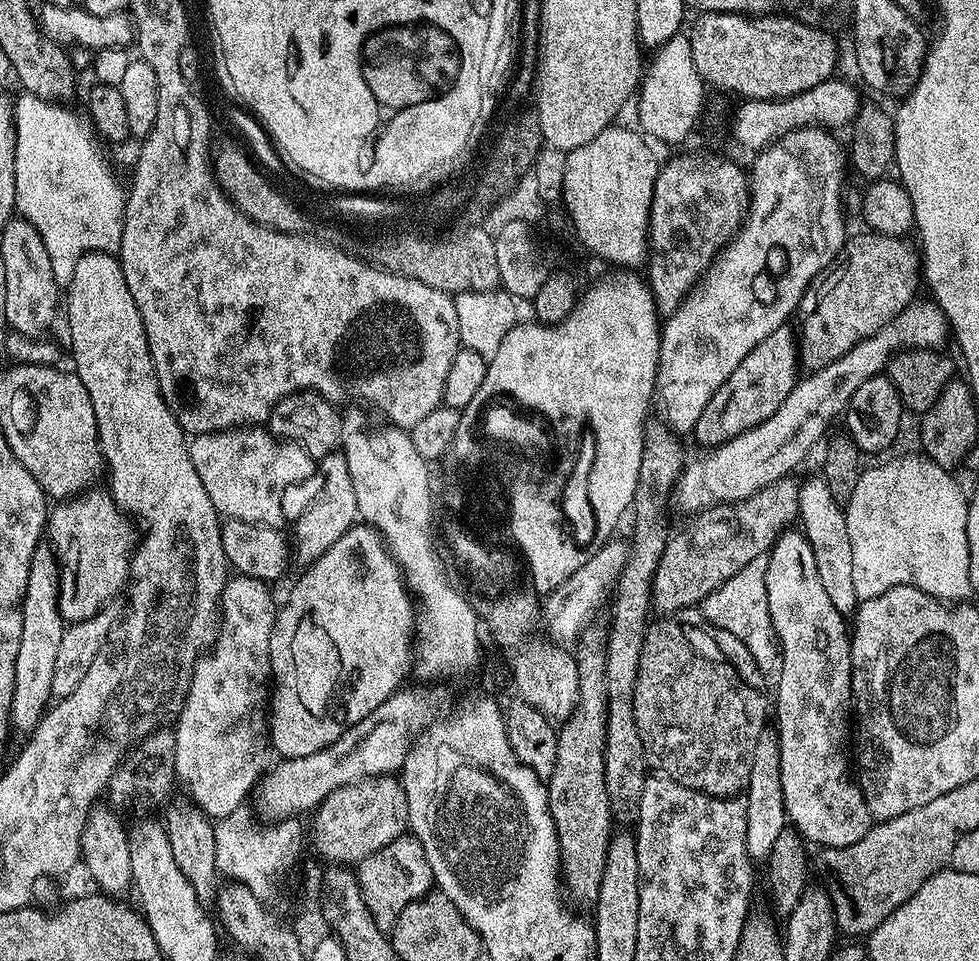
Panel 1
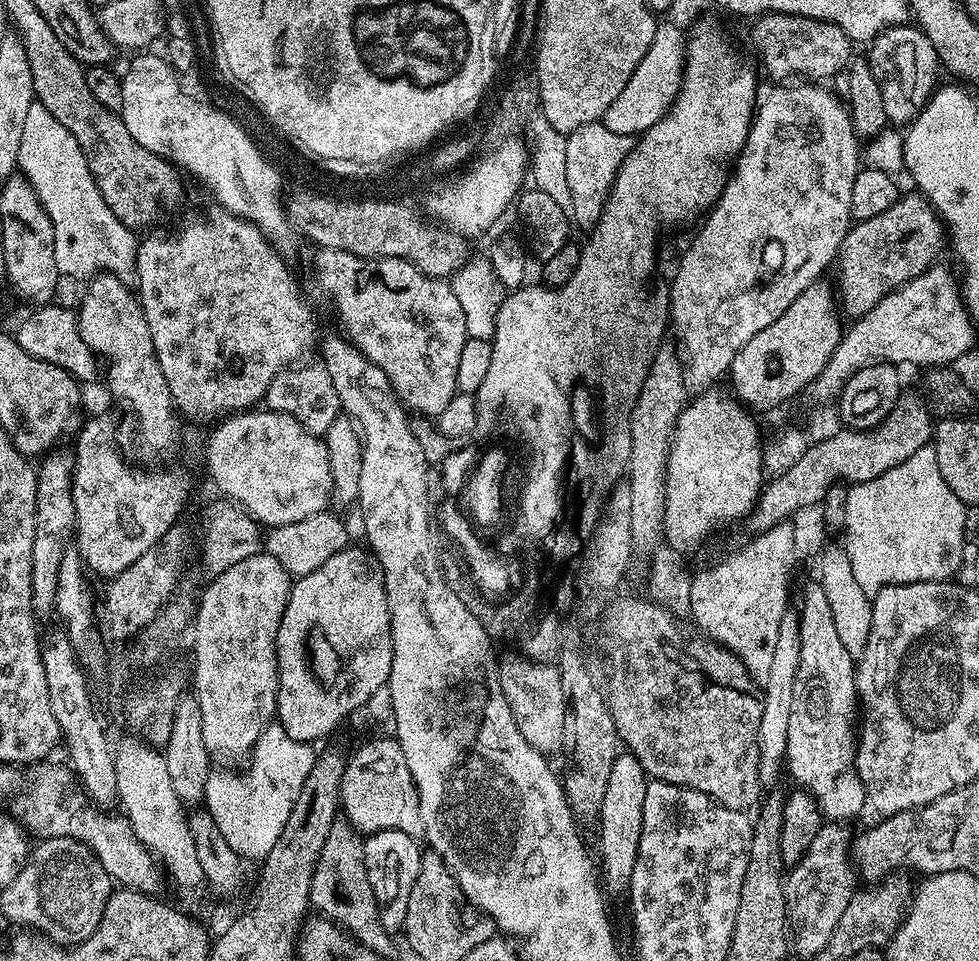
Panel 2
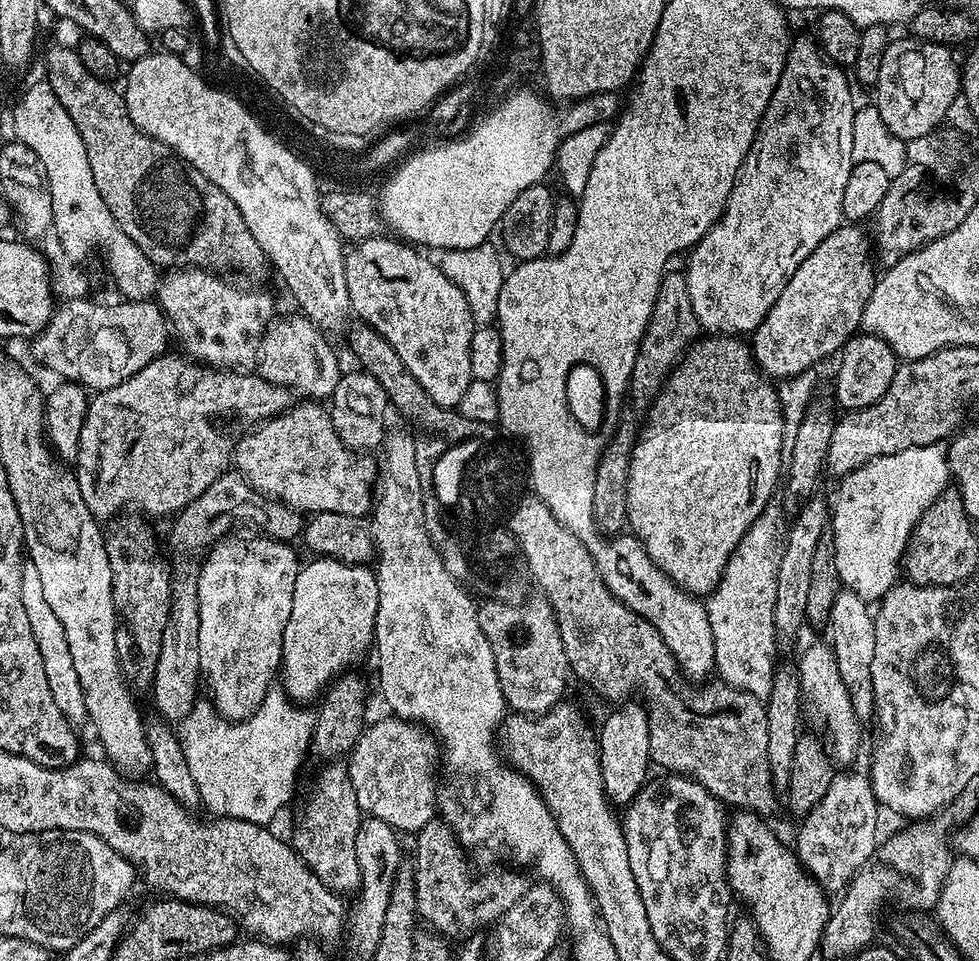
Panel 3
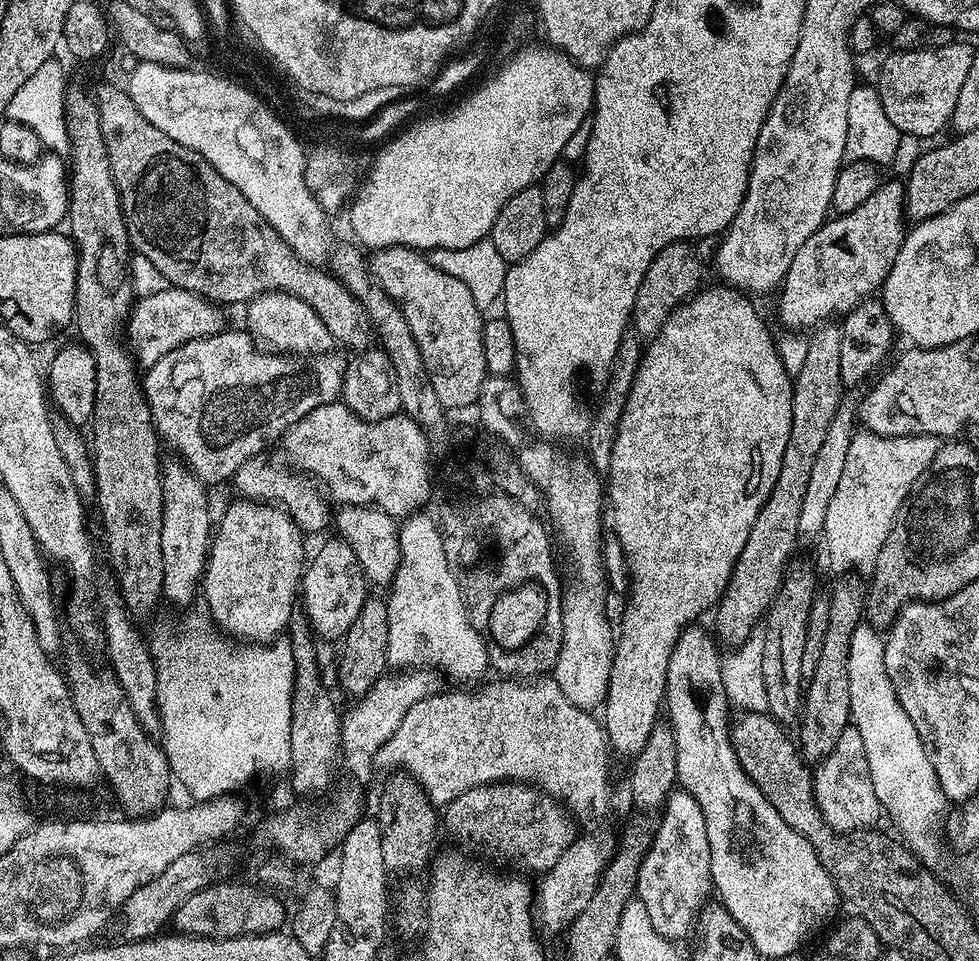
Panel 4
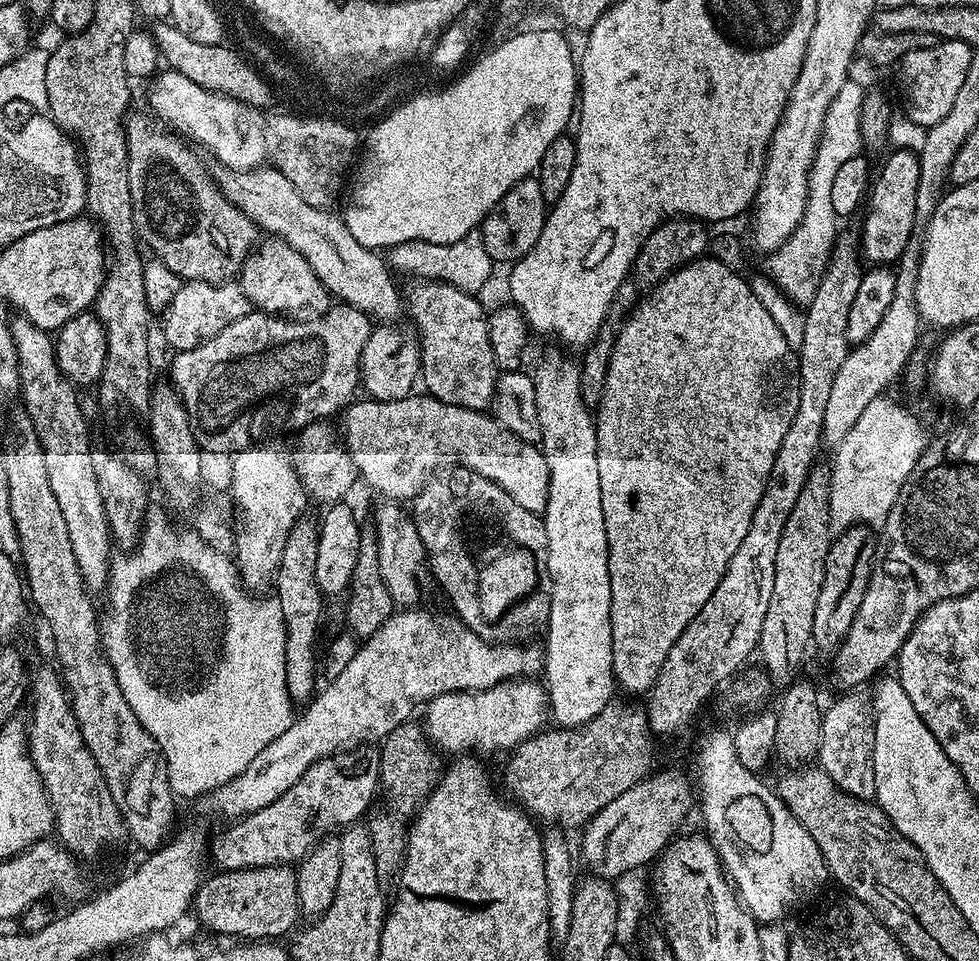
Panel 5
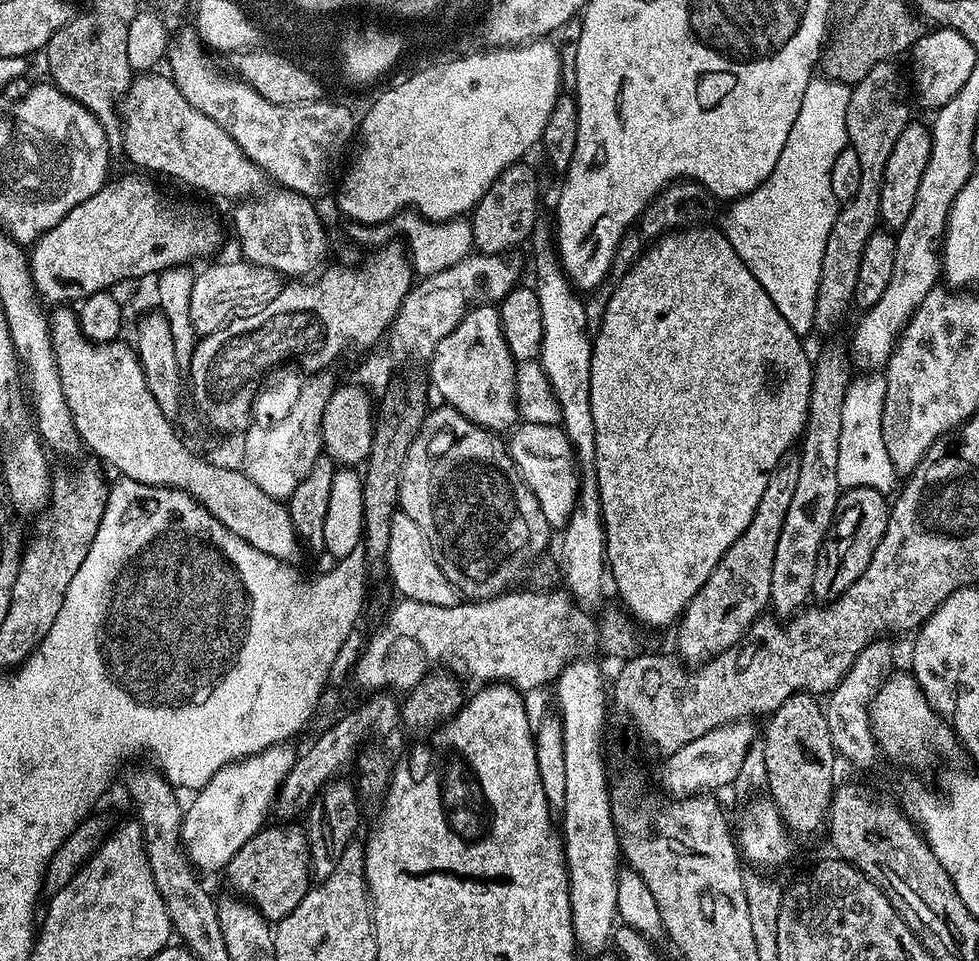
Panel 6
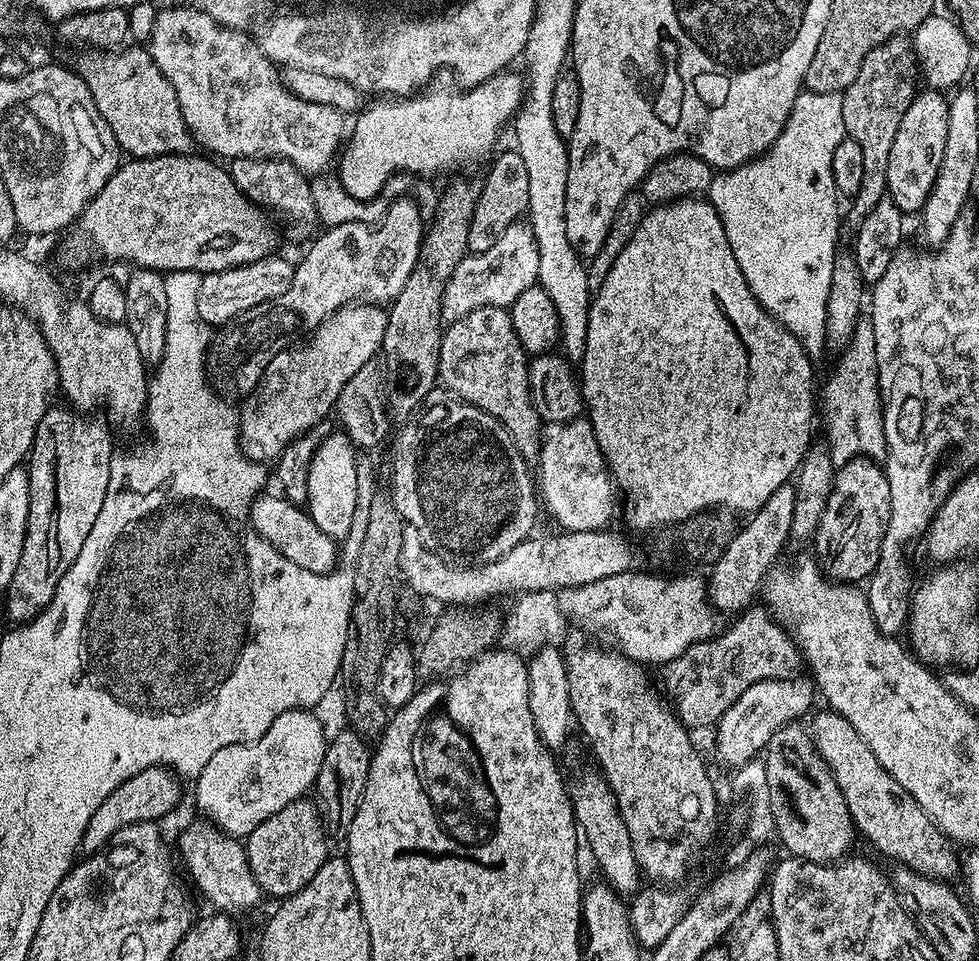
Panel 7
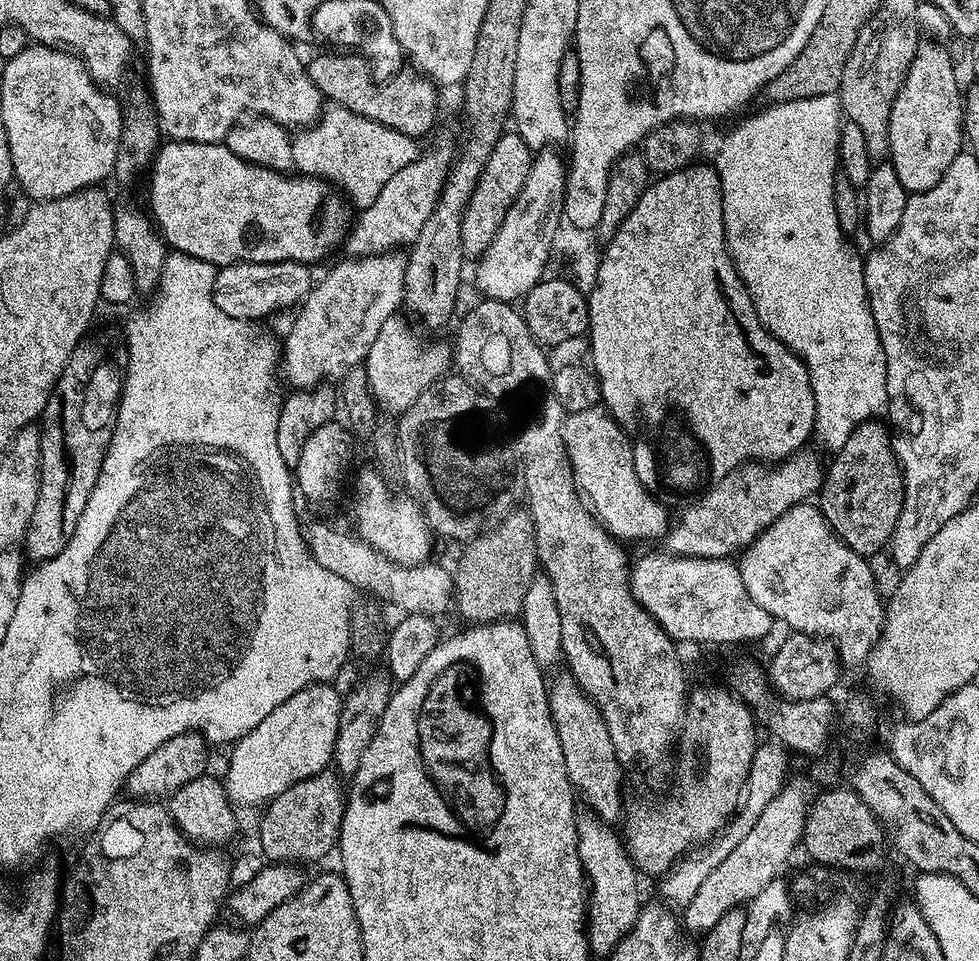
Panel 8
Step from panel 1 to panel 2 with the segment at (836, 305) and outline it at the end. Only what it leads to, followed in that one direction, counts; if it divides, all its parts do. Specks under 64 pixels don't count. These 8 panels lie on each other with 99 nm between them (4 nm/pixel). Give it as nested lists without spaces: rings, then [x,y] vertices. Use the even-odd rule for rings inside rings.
[[[919,192],[901,195],[894,206],[890,206],[890,210],[882,210],[878,218],[853,223],[838,253],[838,304],[843,315],[859,318],[874,310],[886,294],[933,267],[937,263],[936,255],[943,250],[944,244],[944,222],[928,199]]]

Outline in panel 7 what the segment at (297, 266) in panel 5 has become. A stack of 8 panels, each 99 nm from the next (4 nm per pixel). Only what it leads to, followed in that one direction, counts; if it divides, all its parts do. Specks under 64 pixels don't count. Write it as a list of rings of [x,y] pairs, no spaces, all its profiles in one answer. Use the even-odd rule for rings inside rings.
[[[237,156],[231,161],[232,181],[238,186],[240,193],[260,205],[269,213],[277,212],[285,216],[298,231],[304,232],[312,223],[317,223],[312,185],[305,173],[299,172],[288,160],[265,158],[263,156]]]

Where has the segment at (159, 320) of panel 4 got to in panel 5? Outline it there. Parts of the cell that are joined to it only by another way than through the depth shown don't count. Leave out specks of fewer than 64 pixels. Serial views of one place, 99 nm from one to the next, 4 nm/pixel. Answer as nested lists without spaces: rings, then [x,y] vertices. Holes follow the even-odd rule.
[[[189,280],[181,283],[178,294],[174,294],[174,298],[163,313],[164,340],[176,352],[190,350],[204,340],[214,338],[230,323],[252,312],[253,308],[239,283],[211,284],[201,280]]]

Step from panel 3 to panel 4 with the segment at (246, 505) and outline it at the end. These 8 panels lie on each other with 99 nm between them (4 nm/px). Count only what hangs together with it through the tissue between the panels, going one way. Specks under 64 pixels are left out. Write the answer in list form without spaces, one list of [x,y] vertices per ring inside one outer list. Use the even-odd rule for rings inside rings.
[[[257,455],[242,462],[241,468],[231,476],[230,484],[240,491],[239,495],[257,502],[274,504],[277,508],[284,509],[289,518],[305,534],[320,532],[327,524],[329,527],[330,508],[328,512],[329,501],[325,493],[307,475],[297,474],[284,466],[279,468],[278,465],[271,464],[270,461],[264,459],[263,455]]]

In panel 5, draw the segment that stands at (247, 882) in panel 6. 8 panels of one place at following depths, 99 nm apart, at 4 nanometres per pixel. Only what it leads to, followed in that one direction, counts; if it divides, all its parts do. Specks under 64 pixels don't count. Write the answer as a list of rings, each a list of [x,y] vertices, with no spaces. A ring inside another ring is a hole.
[[[282,863],[266,864],[260,868],[238,868],[233,872],[220,870],[215,874],[217,876],[209,875],[201,883],[194,901],[194,912],[212,931],[232,936],[228,938],[284,938],[280,936],[295,926],[296,916],[301,915],[295,867]]]

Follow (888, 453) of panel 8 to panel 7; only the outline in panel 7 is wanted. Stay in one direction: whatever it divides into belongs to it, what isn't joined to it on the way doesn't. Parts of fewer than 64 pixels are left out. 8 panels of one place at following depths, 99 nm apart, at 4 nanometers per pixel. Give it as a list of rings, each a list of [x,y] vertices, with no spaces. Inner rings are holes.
[[[856,456],[835,469],[830,498],[814,537],[815,559],[833,581],[864,582],[878,566],[882,538],[890,522],[890,494],[894,491],[894,484],[880,467],[875,460]]]

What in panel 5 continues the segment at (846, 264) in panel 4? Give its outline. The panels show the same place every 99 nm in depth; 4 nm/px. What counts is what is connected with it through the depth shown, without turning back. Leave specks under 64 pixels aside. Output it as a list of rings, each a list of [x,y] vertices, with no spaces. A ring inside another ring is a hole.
[[[900,148],[892,152],[878,168],[866,197],[864,229],[858,232],[858,243],[865,261],[876,266],[892,266],[899,261],[908,245],[913,243],[912,231],[918,227],[916,203],[918,202],[918,174],[920,157],[915,151]]]

